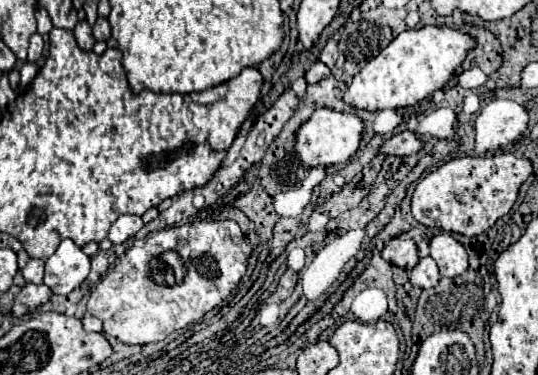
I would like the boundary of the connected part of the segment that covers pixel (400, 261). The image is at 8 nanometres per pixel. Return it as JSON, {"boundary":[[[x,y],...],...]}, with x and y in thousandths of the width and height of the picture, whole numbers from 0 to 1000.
{"boundary":[[[730,635],[727,645],[719,645],[719,656],[712,661],[708,683],[734,704],[738,715],[749,715],[749,720],[768,720],[771,704],[779,699],[775,688],[775,656],[768,640],[749,640],[749,635]]]}

